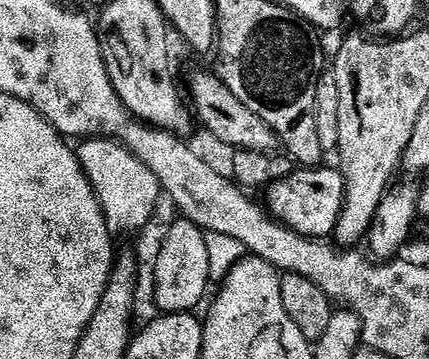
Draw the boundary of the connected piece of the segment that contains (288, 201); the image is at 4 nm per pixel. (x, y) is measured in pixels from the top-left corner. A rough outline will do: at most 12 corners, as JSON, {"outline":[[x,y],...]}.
{"outline":[[337,167],[269,185],[268,208],[301,236],[333,237],[346,203]]}

